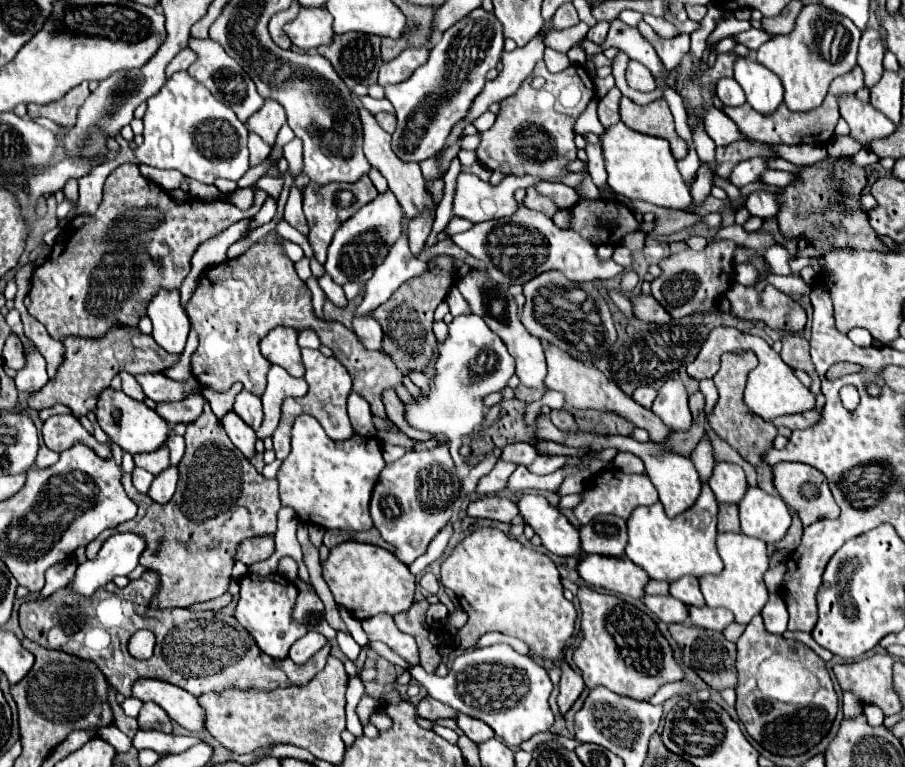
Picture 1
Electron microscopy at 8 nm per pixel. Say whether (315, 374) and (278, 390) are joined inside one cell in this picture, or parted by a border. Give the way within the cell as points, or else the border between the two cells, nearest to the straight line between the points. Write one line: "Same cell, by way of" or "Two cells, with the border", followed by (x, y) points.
Two cells, with the border (272, 437), (281, 418), (283, 401), (289, 397), (302, 397), (308, 393), (308, 383), (304, 377)

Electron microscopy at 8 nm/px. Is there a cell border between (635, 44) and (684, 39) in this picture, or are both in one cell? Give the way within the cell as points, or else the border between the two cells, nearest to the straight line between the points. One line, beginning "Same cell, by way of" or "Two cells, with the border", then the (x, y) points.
Two cells, with the border (637, 27), (640, 34), (656, 49), (662, 66)

